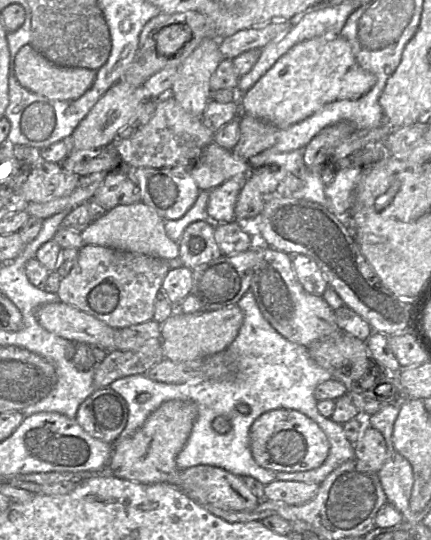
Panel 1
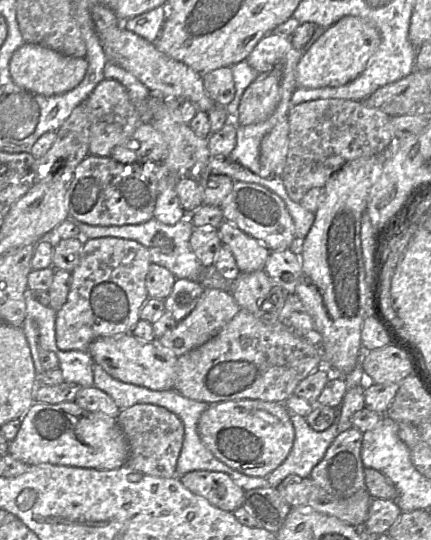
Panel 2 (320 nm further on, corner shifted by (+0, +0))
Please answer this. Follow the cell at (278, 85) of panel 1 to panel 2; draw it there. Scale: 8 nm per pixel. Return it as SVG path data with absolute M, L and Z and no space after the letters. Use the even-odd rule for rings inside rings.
M347 15L327 27L321 37L302 55L296 69L297 87L315 89L340 87L356 77L366 68L381 42L378 29L368 21Z

